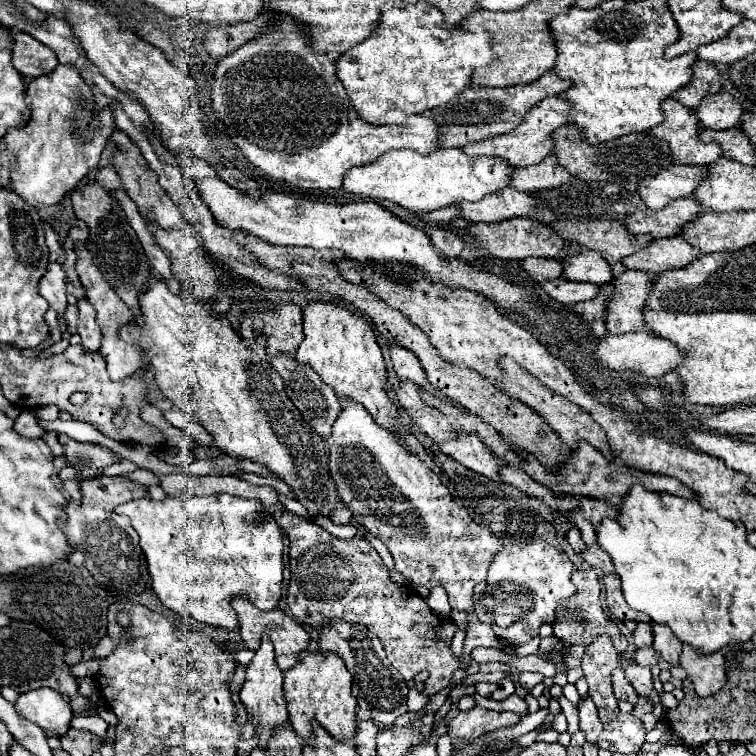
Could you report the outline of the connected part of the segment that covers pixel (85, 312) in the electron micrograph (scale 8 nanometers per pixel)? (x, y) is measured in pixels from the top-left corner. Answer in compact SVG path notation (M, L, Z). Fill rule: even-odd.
M80 300L78 302L78 334L82 338L82 346L86 352L98 352L100 350L100 326L96 324L96 312L90 306L88 300Z

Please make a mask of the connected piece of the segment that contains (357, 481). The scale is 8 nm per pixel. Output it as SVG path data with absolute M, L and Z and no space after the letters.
M352 400L342 402L342 414L334 422L334 432L326 440L326 444L330 454L330 474L338 486L340 500L346 502L346 506L354 514L354 520L366 526L368 532L372 532L376 538L380 538L386 544L386 548L394 558L396 570L408 582L424 586L428 590L434 586L442 586L448 594L450 606L456 610L464 610L468 614L463 659L461 659L463 667L471 663L470 653L474 648L500 648L500 640L492 632L490 625L480 622L474 614L472 590L480 580L484 580L492 558L506 544L494 532L490 532L490 528L480 526L480 522L472 520L468 510L462 504L454 502L442 480L422 460L406 452L396 442L392 432L376 426L372 416L358 402Z

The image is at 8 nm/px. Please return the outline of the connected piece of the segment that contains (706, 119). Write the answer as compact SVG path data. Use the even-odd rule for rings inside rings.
M718 92L706 96L694 112L696 116L700 116L700 128L726 130L740 124L740 116L744 108L730 94Z

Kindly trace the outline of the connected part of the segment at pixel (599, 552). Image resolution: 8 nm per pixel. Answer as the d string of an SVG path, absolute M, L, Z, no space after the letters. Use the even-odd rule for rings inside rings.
M598 544L588 546L586 552L582 554L582 558L584 558L590 566L594 566L598 572L602 572L602 574L614 574L612 560L608 560L608 554L606 554Z

